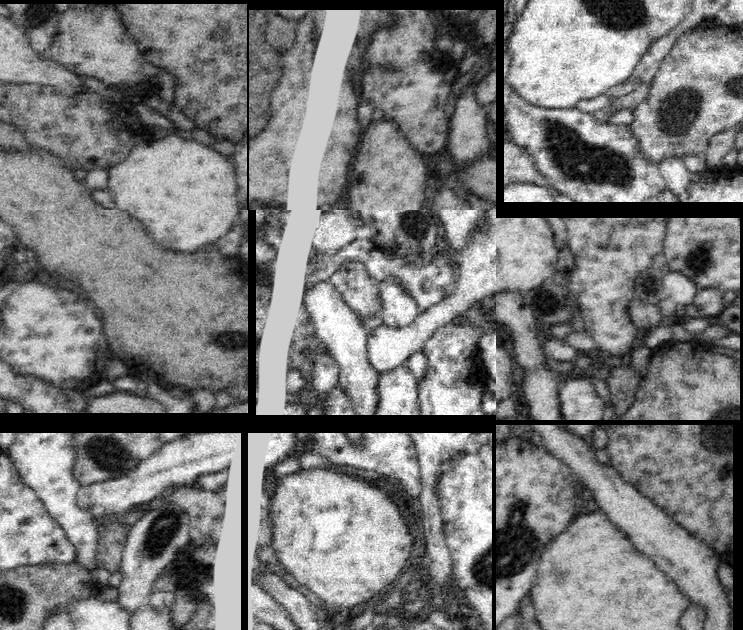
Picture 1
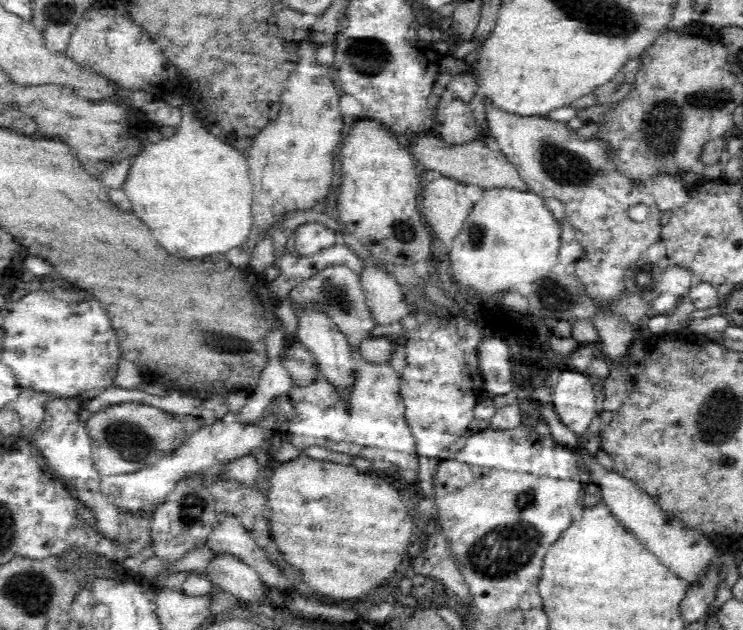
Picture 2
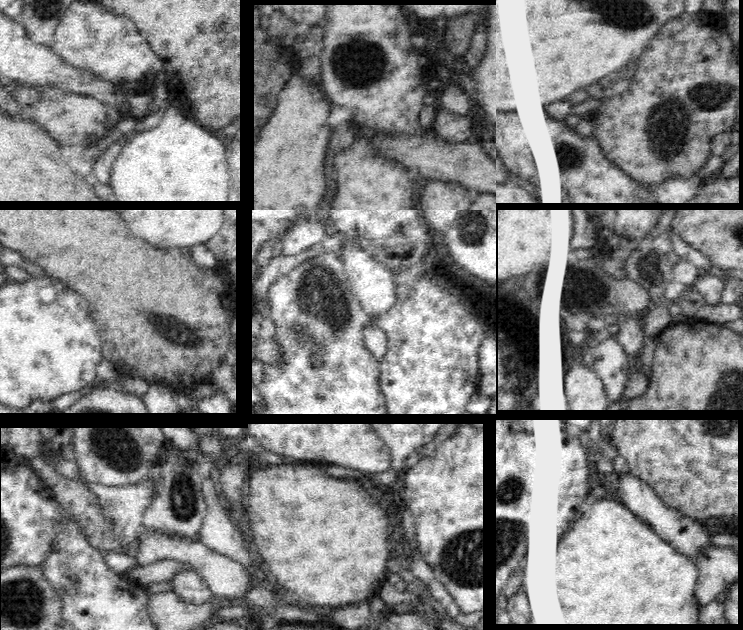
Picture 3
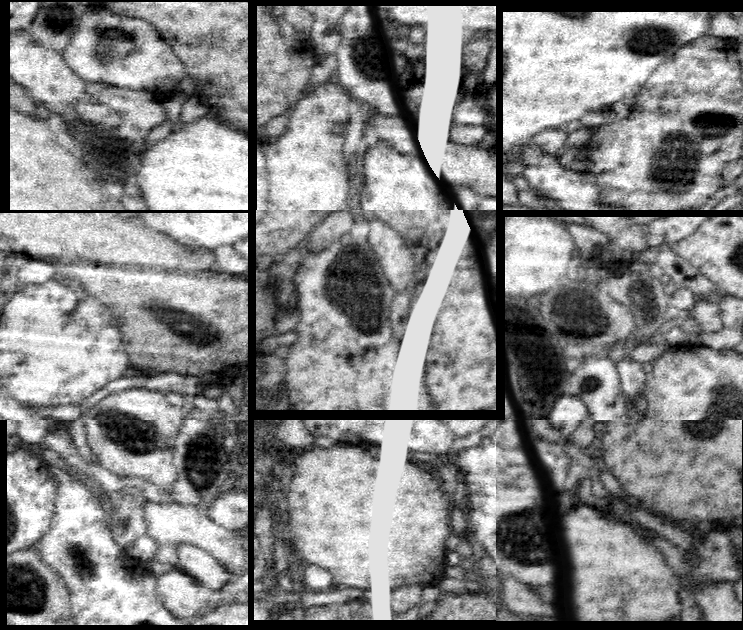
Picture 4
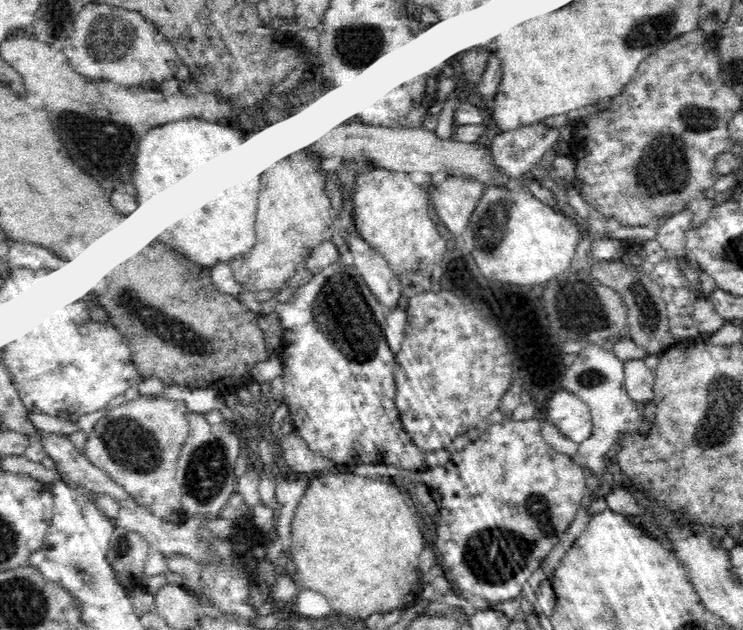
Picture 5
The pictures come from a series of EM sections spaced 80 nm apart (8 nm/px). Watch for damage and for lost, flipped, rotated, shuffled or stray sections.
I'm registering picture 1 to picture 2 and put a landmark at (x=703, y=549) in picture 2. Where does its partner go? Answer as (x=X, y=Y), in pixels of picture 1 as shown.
(x=706, y=555)

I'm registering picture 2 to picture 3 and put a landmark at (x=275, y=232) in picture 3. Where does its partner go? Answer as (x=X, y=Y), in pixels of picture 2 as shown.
(x=286, y=237)

